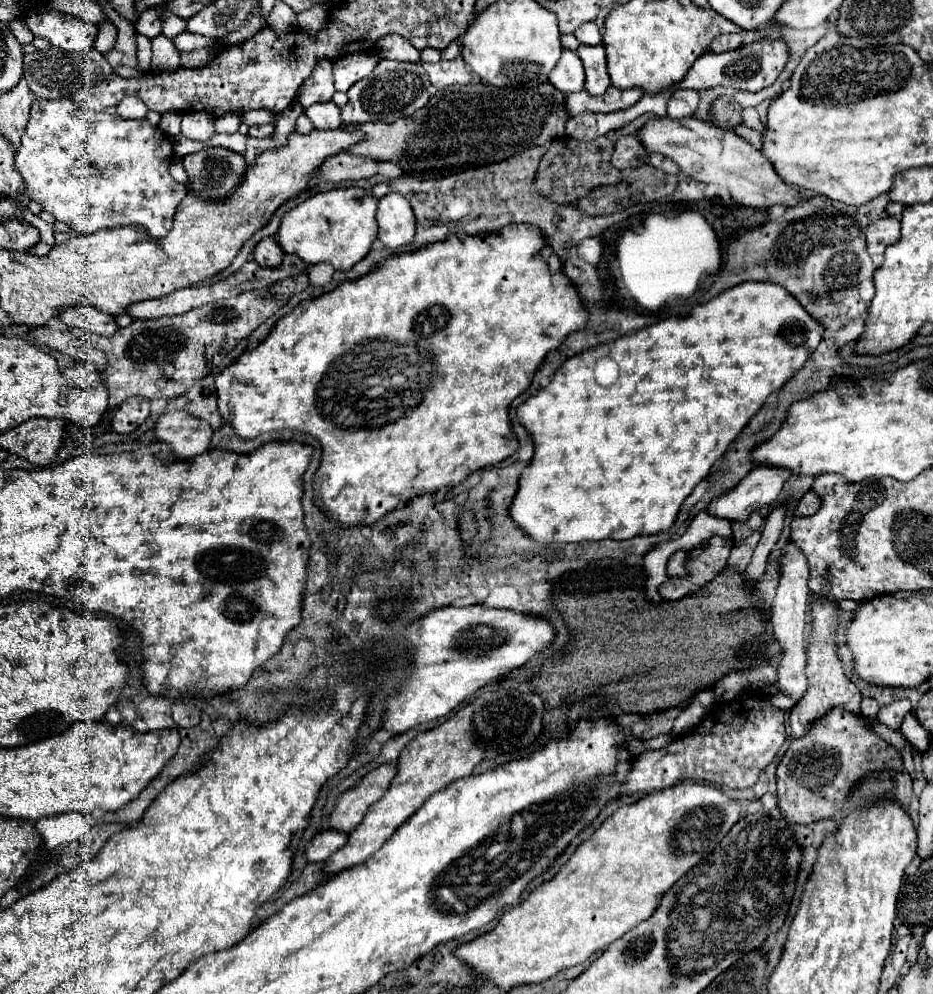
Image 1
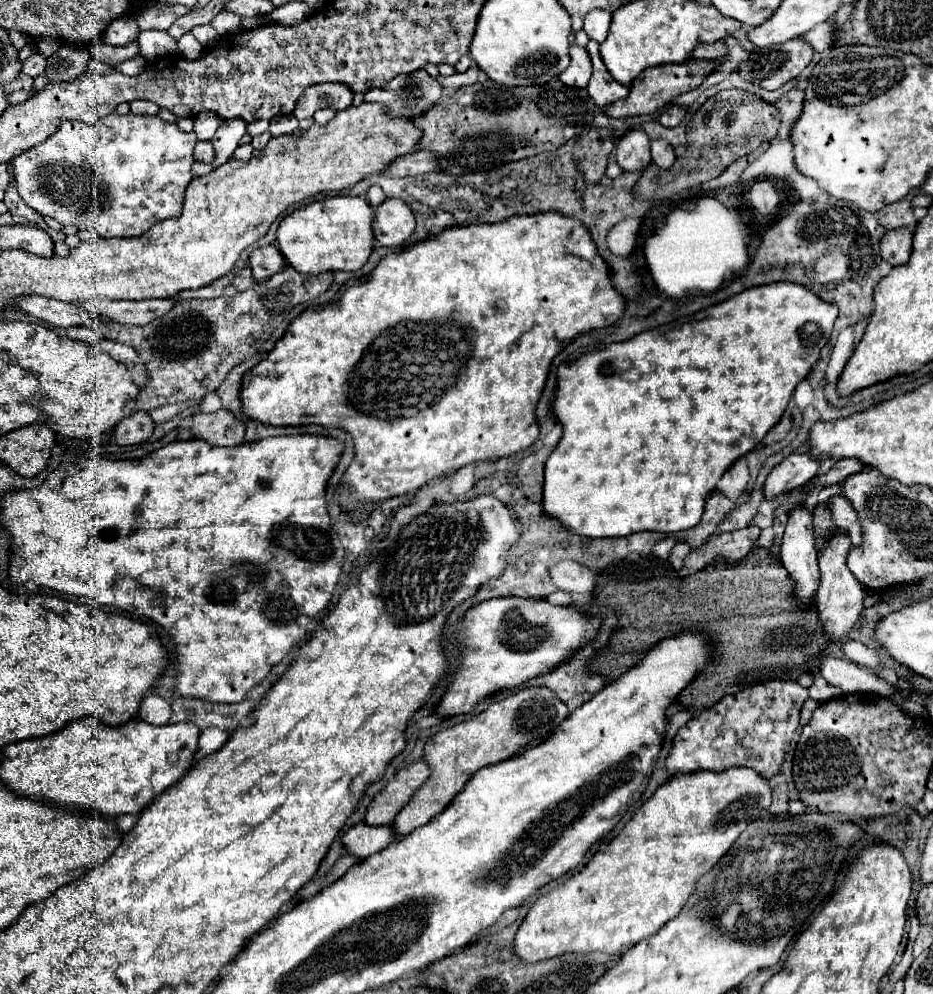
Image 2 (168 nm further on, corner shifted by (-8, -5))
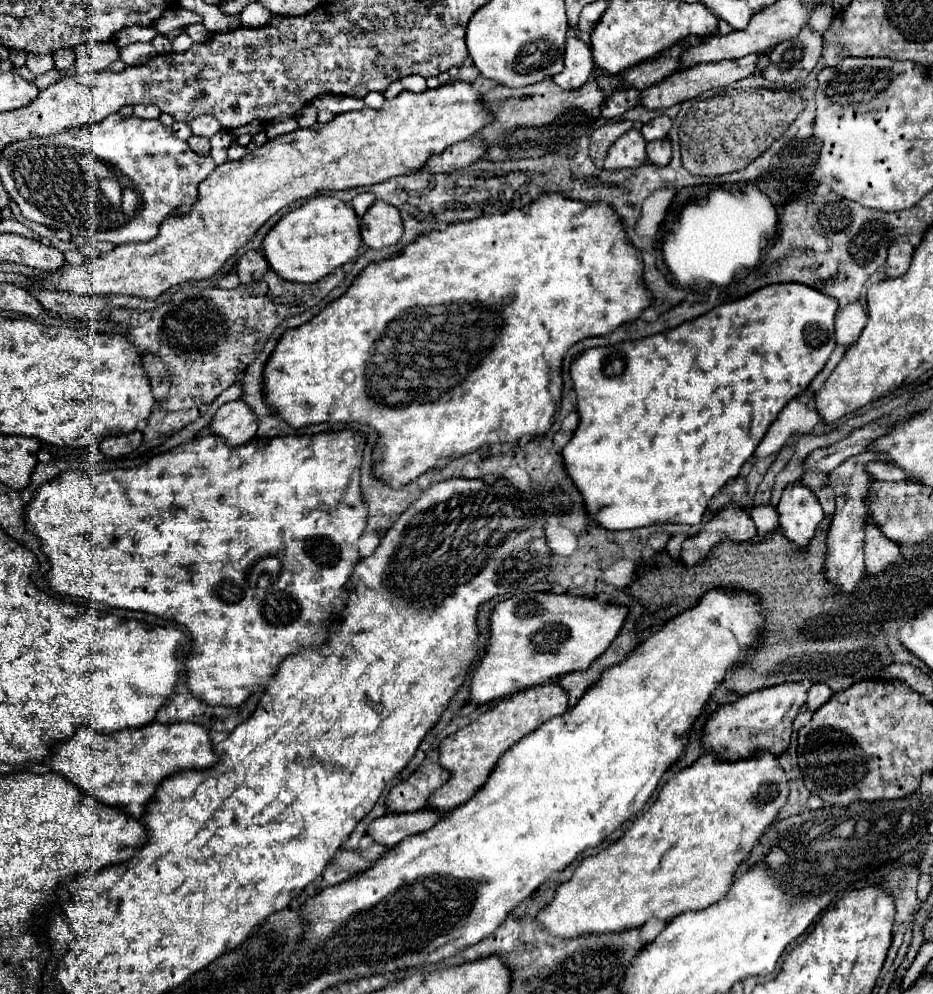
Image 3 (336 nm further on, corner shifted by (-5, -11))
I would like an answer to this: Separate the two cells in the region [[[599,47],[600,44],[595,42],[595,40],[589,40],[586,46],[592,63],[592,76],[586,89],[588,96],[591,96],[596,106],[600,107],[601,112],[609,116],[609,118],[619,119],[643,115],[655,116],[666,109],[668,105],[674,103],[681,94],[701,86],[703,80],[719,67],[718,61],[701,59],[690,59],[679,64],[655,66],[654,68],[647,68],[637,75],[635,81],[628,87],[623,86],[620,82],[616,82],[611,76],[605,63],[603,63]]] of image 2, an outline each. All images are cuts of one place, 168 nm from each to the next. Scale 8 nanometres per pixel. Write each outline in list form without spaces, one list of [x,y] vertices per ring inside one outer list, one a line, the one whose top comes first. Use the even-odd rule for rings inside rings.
[[[589,40],[586,46],[592,63],[592,76],[586,89],[588,96],[591,96],[596,106],[603,109],[605,106],[611,105],[612,102],[626,98],[630,92],[630,87],[623,86],[614,80],[603,63],[599,47],[600,44],[595,40]]]
[[[690,59],[679,64],[665,64],[647,68],[637,75],[630,85],[630,92],[626,98],[618,102],[612,102],[605,106],[601,112],[609,118],[628,118],[632,116],[652,115],[655,116],[675,102],[676,98],[685,92],[701,86],[703,80],[718,69],[718,61]]]

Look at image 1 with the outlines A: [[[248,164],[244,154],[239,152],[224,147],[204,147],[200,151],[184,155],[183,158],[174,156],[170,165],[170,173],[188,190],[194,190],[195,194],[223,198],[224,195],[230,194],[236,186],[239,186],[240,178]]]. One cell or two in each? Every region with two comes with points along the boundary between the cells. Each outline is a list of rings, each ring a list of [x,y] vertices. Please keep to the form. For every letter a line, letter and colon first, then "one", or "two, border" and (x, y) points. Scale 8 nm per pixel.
A: two, border (182, 158), (187, 175), (186, 185)

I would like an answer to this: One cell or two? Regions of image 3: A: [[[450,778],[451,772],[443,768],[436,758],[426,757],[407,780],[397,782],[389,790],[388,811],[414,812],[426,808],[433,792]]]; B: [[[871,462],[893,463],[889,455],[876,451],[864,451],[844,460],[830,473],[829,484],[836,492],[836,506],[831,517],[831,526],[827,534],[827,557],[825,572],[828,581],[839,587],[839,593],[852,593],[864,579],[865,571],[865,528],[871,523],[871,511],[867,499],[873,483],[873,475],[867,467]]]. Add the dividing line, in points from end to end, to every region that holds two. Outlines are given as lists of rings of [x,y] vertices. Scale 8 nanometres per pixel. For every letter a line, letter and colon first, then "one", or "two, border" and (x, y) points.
A: one
B: one

